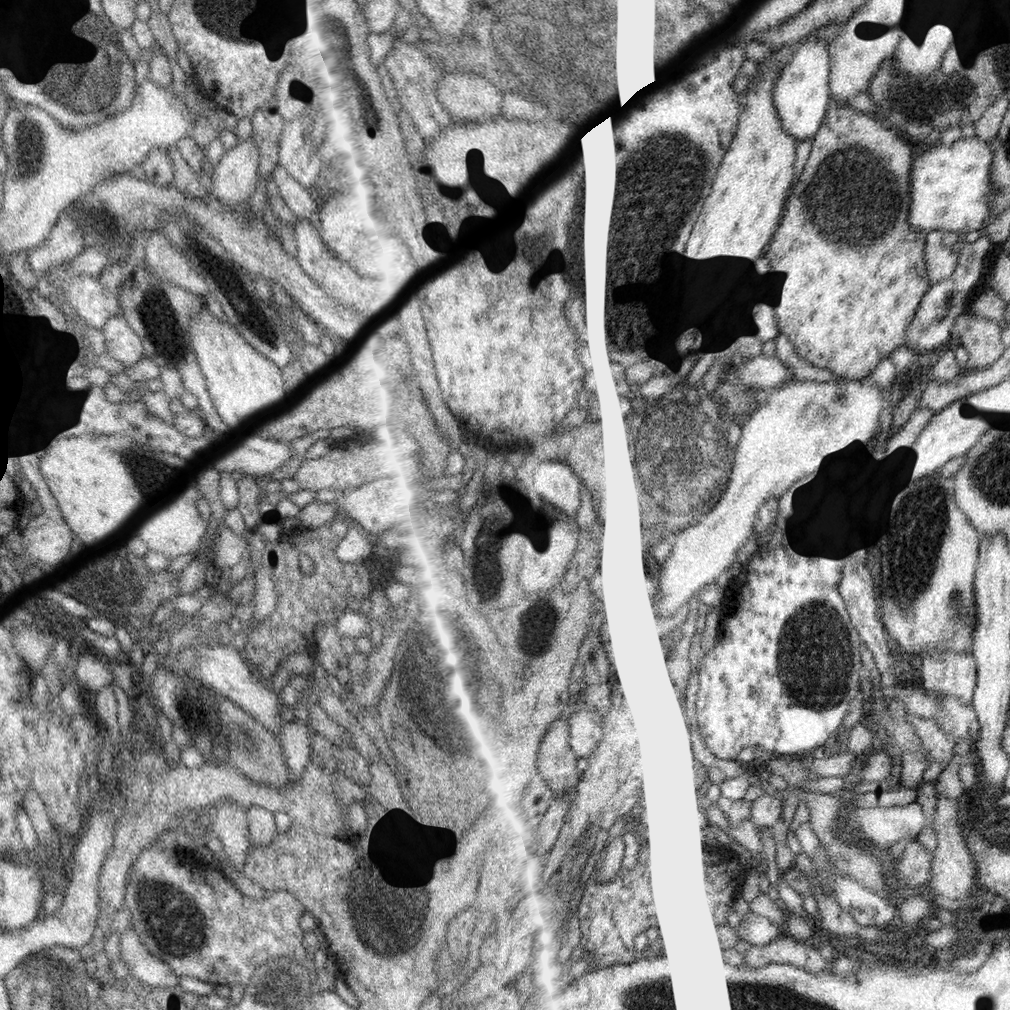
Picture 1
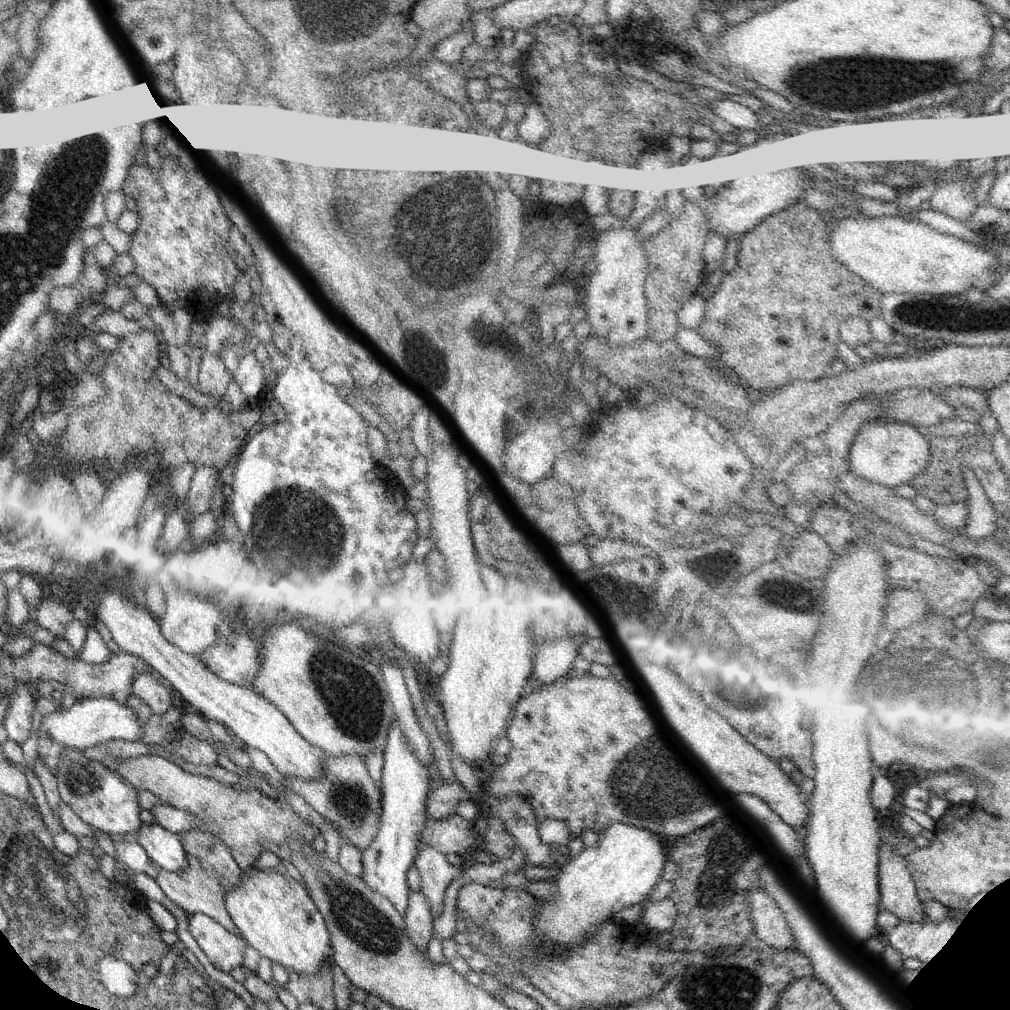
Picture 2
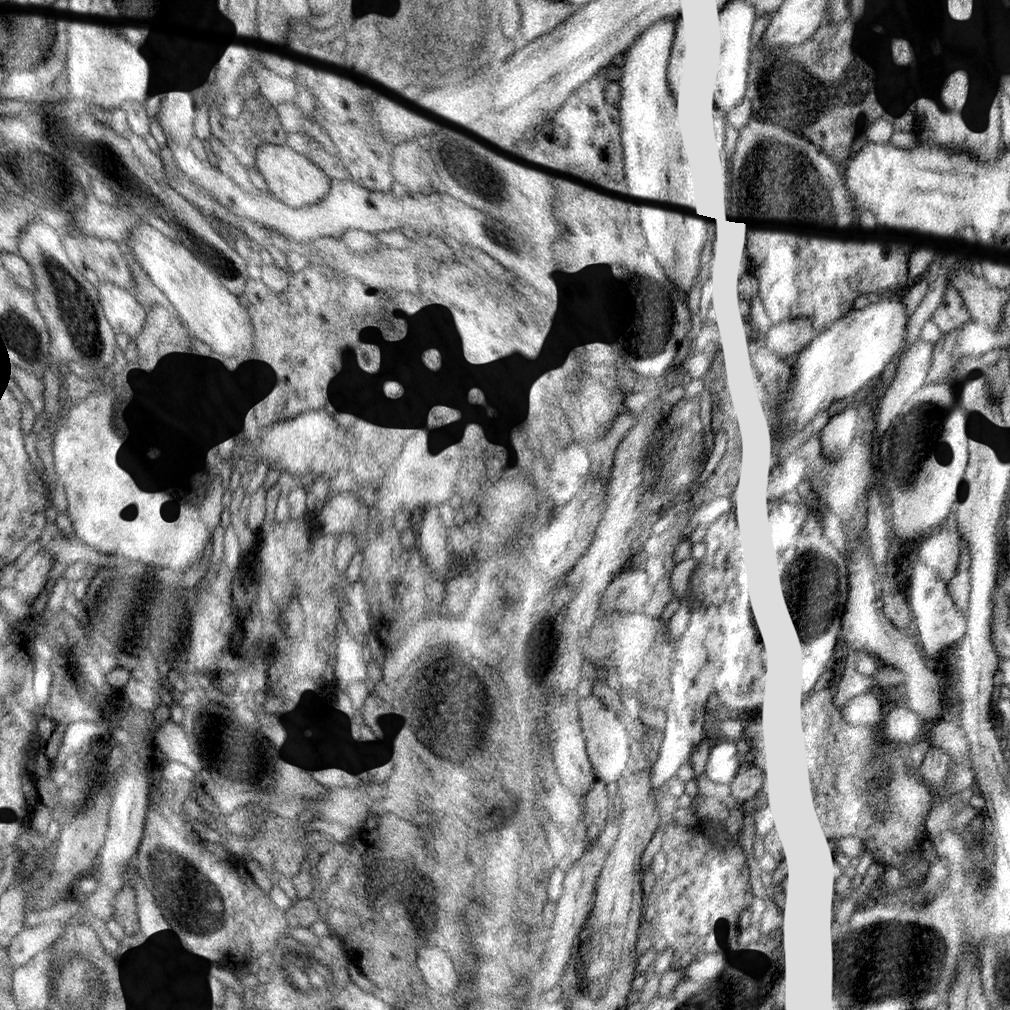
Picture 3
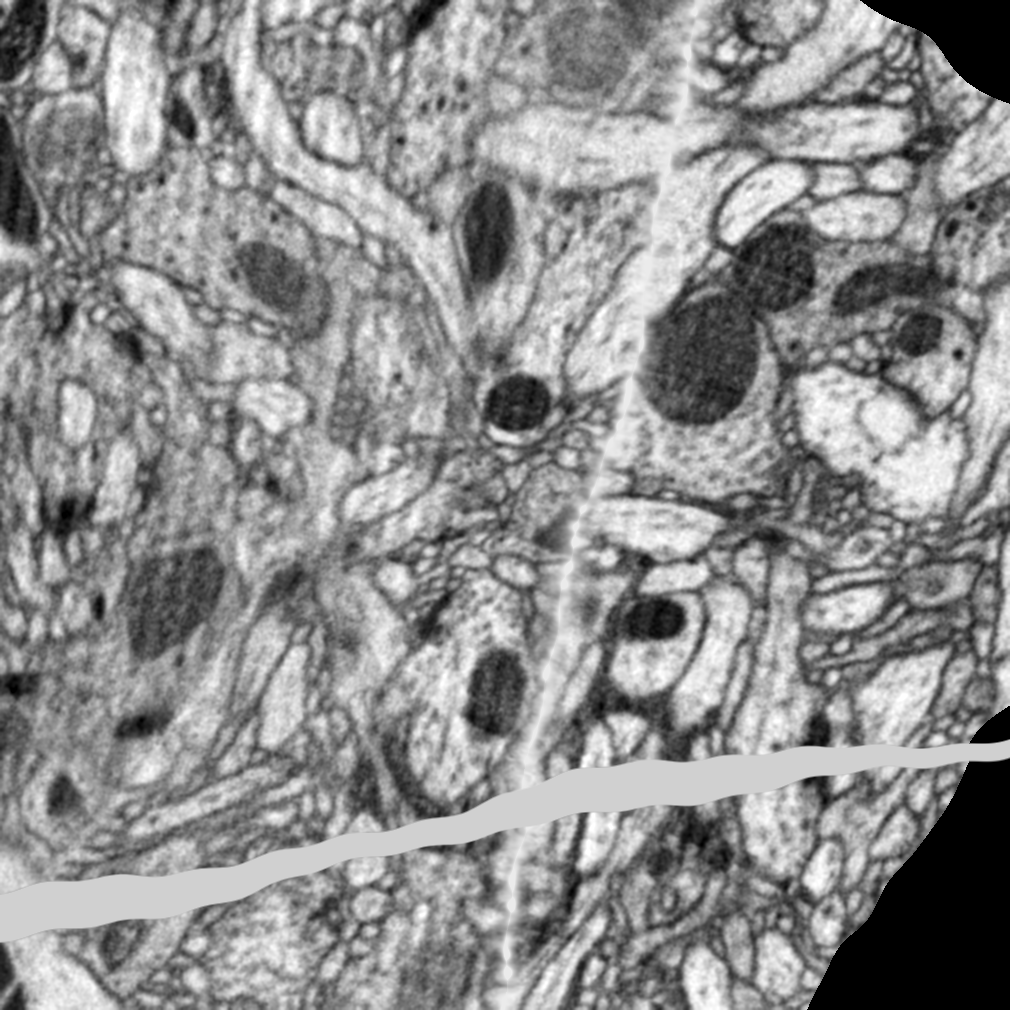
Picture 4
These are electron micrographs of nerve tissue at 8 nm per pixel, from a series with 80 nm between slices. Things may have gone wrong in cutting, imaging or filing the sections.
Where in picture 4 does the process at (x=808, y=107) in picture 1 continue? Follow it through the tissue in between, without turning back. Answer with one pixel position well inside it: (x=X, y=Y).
(x=775, y=186)

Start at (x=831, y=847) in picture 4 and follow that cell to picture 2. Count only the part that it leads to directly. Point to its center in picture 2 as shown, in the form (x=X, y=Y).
(x=161, y=848)

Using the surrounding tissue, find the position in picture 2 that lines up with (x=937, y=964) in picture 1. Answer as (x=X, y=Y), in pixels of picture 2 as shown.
(x=0, y=428)

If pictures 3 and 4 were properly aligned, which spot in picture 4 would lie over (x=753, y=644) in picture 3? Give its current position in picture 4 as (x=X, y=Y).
(x=454, y=714)

